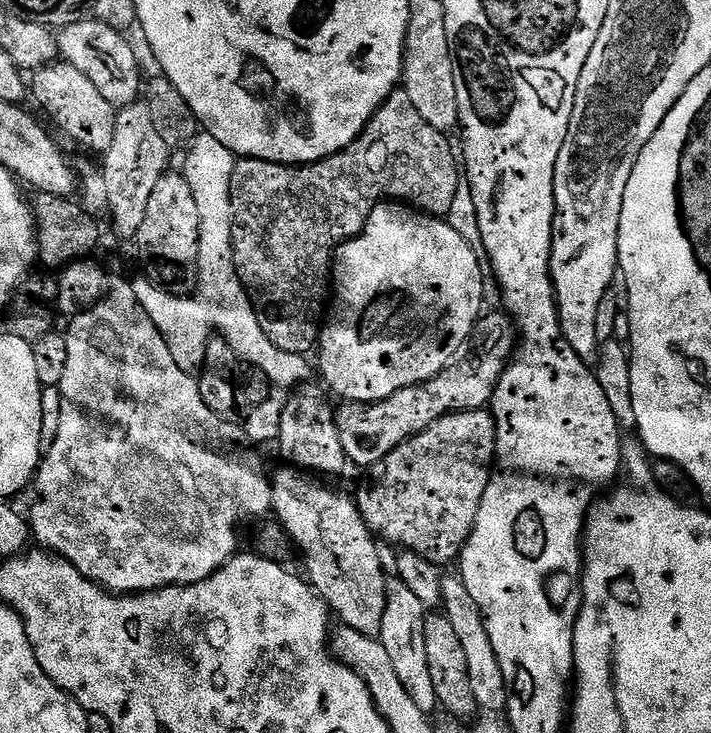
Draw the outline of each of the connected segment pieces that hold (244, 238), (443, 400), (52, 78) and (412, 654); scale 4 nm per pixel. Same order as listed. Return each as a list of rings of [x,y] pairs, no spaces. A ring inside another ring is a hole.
[[[397,90],[388,95],[384,105],[373,114],[370,122],[362,130],[362,134],[350,147],[342,149],[338,154],[328,156],[325,160],[319,160],[313,164],[275,164],[269,160],[237,159],[232,175],[232,257],[238,278],[256,308],[258,322],[262,326],[262,330],[266,330],[266,338],[270,338],[270,342],[274,346],[278,346],[278,350],[308,354],[311,348],[313,351],[317,347],[322,317],[326,312],[326,301],[330,296],[330,277],[336,249],[344,241],[354,239],[364,229],[368,215],[376,209],[377,204],[399,202],[430,216],[448,217],[454,196],[462,181],[462,168],[458,163],[457,153],[456,156],[452,153],[452,144],[448,139],[449,137],[445,133],[434,130],[434,126],[430,126],[430,122],[426,122],[426,118],[422,118],[422,114],[418,114],[414,102],[410,102],[410,94],[406,94],[403,90]]]
[[[497,310],[489,314],[481,315],[472,331],[471,341],[460,349],[460,355],[448,364],[434,378],[430,378],[421,384],[410,386],[406,390],[398,390],[390,394],[390,398],[379,400],[373,404],[341,403],[335,409],[336,425],[338,426],[338,438],[342,440],[342,450],[348,455],[349,461],[354,465],[364,464],[371,466],[379,464],[401,444],[412,436],[426,430],[438,418],[449,416],[452,412],[479,412],[487,409],[492,402],[492,395],[502,378],[506,365],[513,359],[512,336],[514,337],[514,325],[511,316]]]
[[[53,62],[44,68],[31,73],[30,76],[30,96],[36,99],[36,104],[56,123],[56,128],[60,132],[65,132],[76,144],[81,144],[84,148],[89,148],[92,152],[103,154],[110,150],[110,142],[114,142],[114,130],[116,129],[116,107],[106,98],[102,98],[102,93],[94,87],[94,82],[82,74],[82,70],[63,62]]]
[[[397,578],[388,580],[386,586],[386,610],[382,614],[382,630],[378,637],[380,644],[386,646],[386,654],[390,654],[390,663],[394,666],[394,674],[398,674],[402,686],[406,686],[406,694],[414,698],[418,710],[432,714],[438,708],[433,679],[430,678],[430,665],[427,662],[425,633],[423,630],[426,609],[418,602],[413,591]]]

